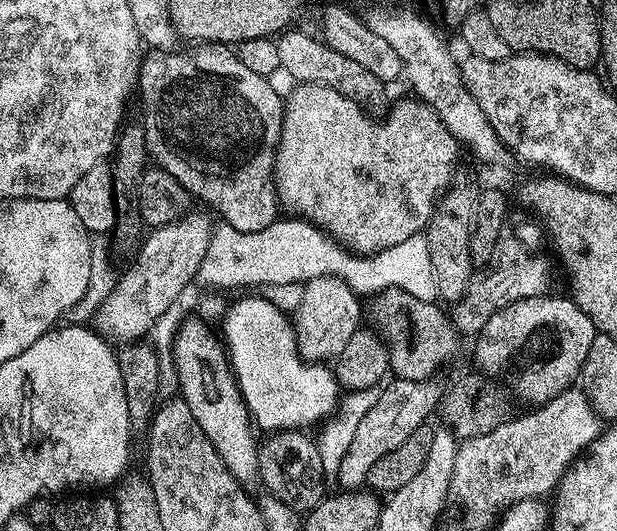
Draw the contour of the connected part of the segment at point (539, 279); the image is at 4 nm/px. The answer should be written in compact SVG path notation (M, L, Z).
M510 229L502 230L496 239L493 259L489 265L475 272L470 279L465 298L457 302L450 311L453 324L463 336L477 336L488 319L498 310L526 298L540 297L547 294L546 271L543 263L517 238Z

